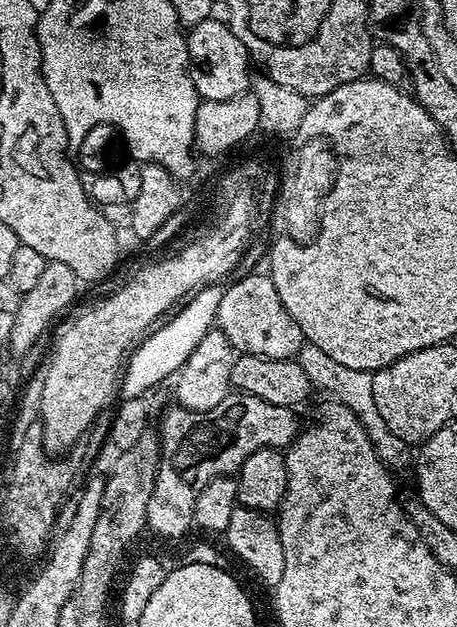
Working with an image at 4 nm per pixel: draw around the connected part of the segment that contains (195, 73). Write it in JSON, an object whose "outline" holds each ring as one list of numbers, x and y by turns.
{"outline":[[212,17,201,21,186,32,187,57,191,66,191,80,200,100,225,101,242,96,248,90,247,62,249,56,245,45,233,34,222,18]]}

